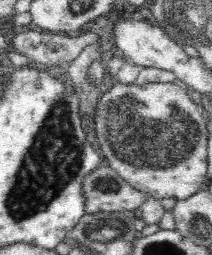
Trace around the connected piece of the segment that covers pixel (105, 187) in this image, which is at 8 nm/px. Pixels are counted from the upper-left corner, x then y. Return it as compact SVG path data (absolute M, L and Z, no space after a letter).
M108 163L99 164L81 187L84 213L139 211L146 195L125 182Z

